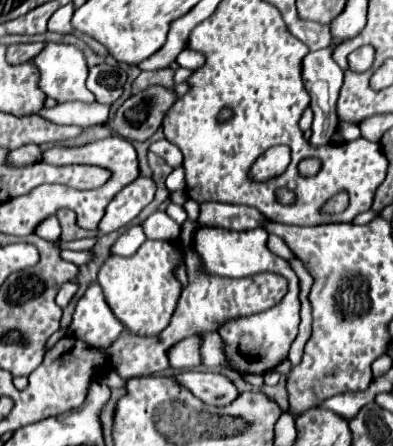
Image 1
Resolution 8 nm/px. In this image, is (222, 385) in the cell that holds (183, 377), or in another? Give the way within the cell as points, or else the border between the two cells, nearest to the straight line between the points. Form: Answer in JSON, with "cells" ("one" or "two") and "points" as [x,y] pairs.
{"cells":"one","points":[[203,383]]}

